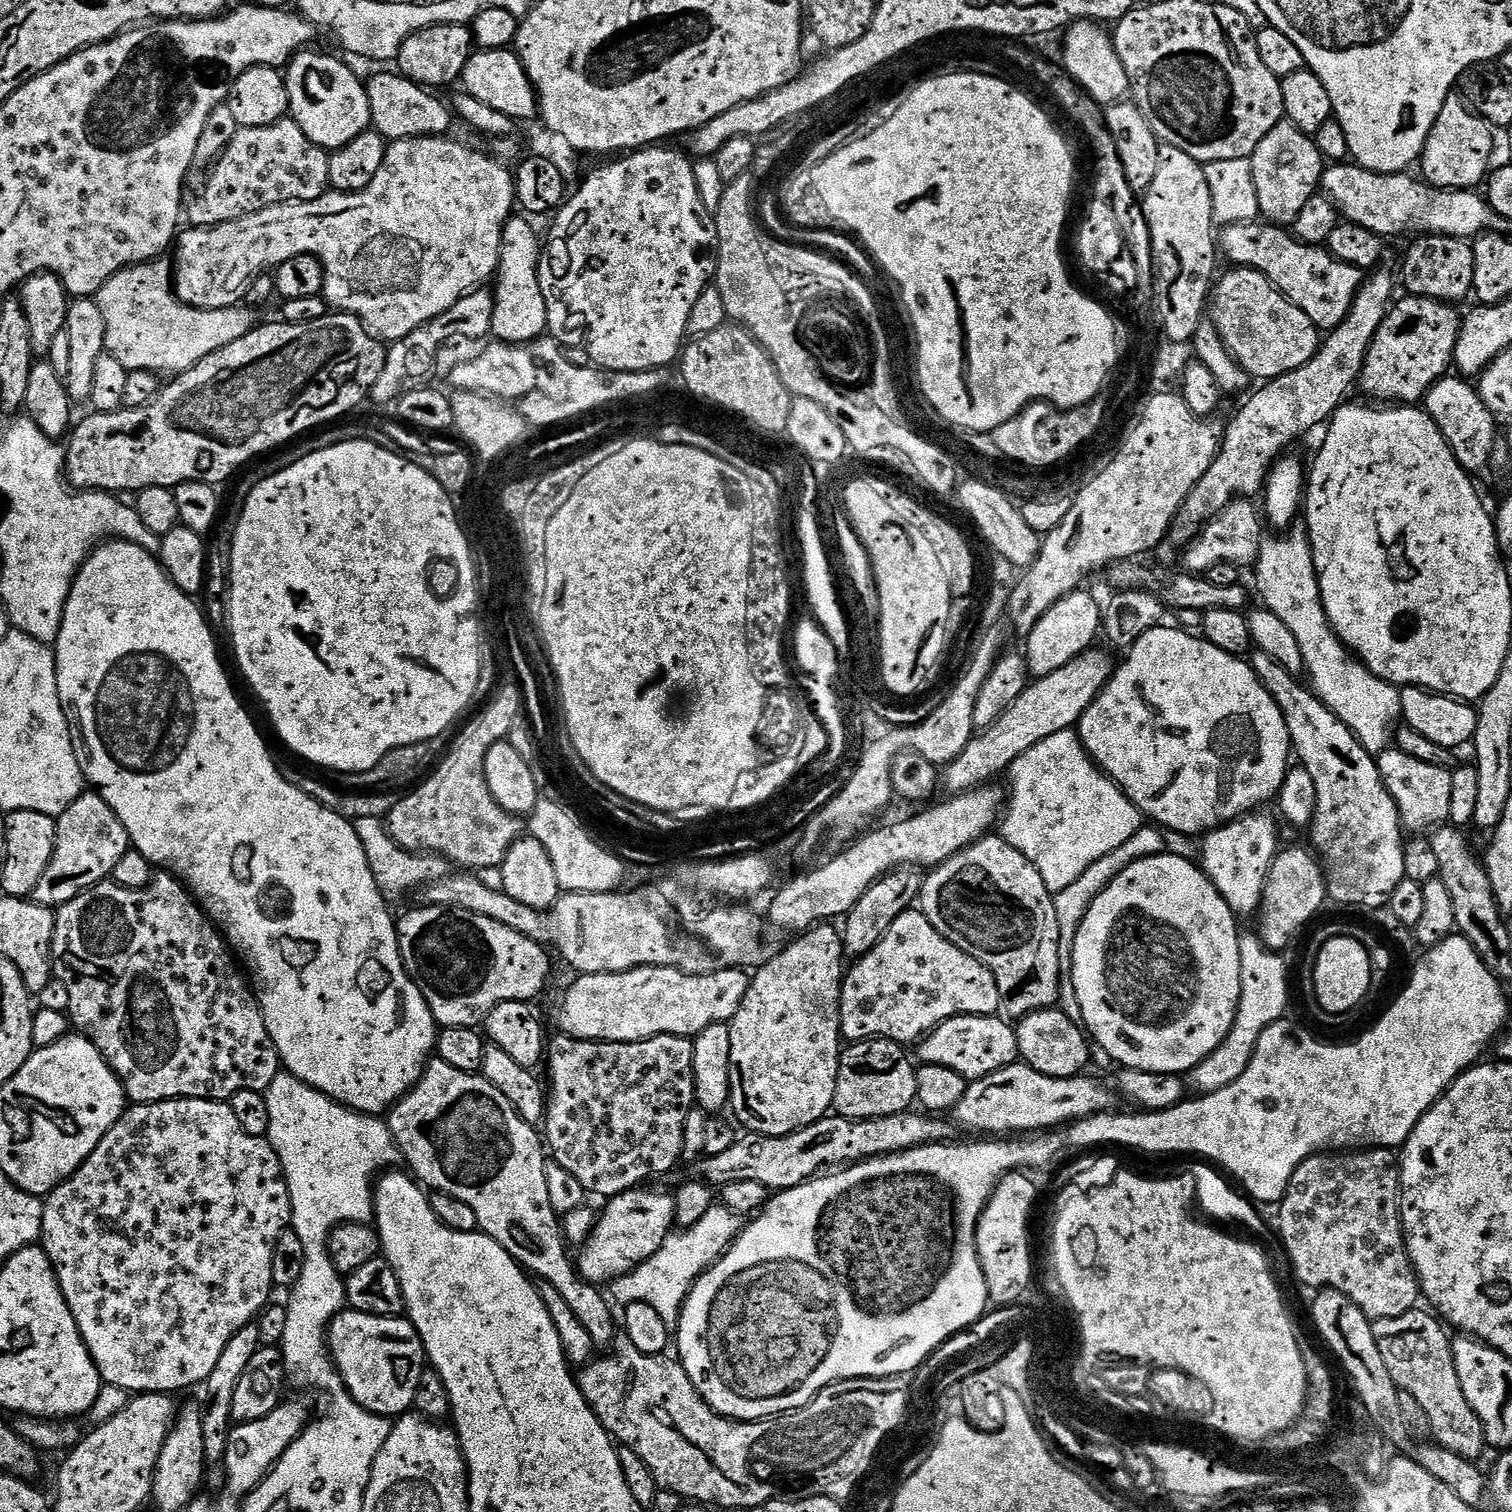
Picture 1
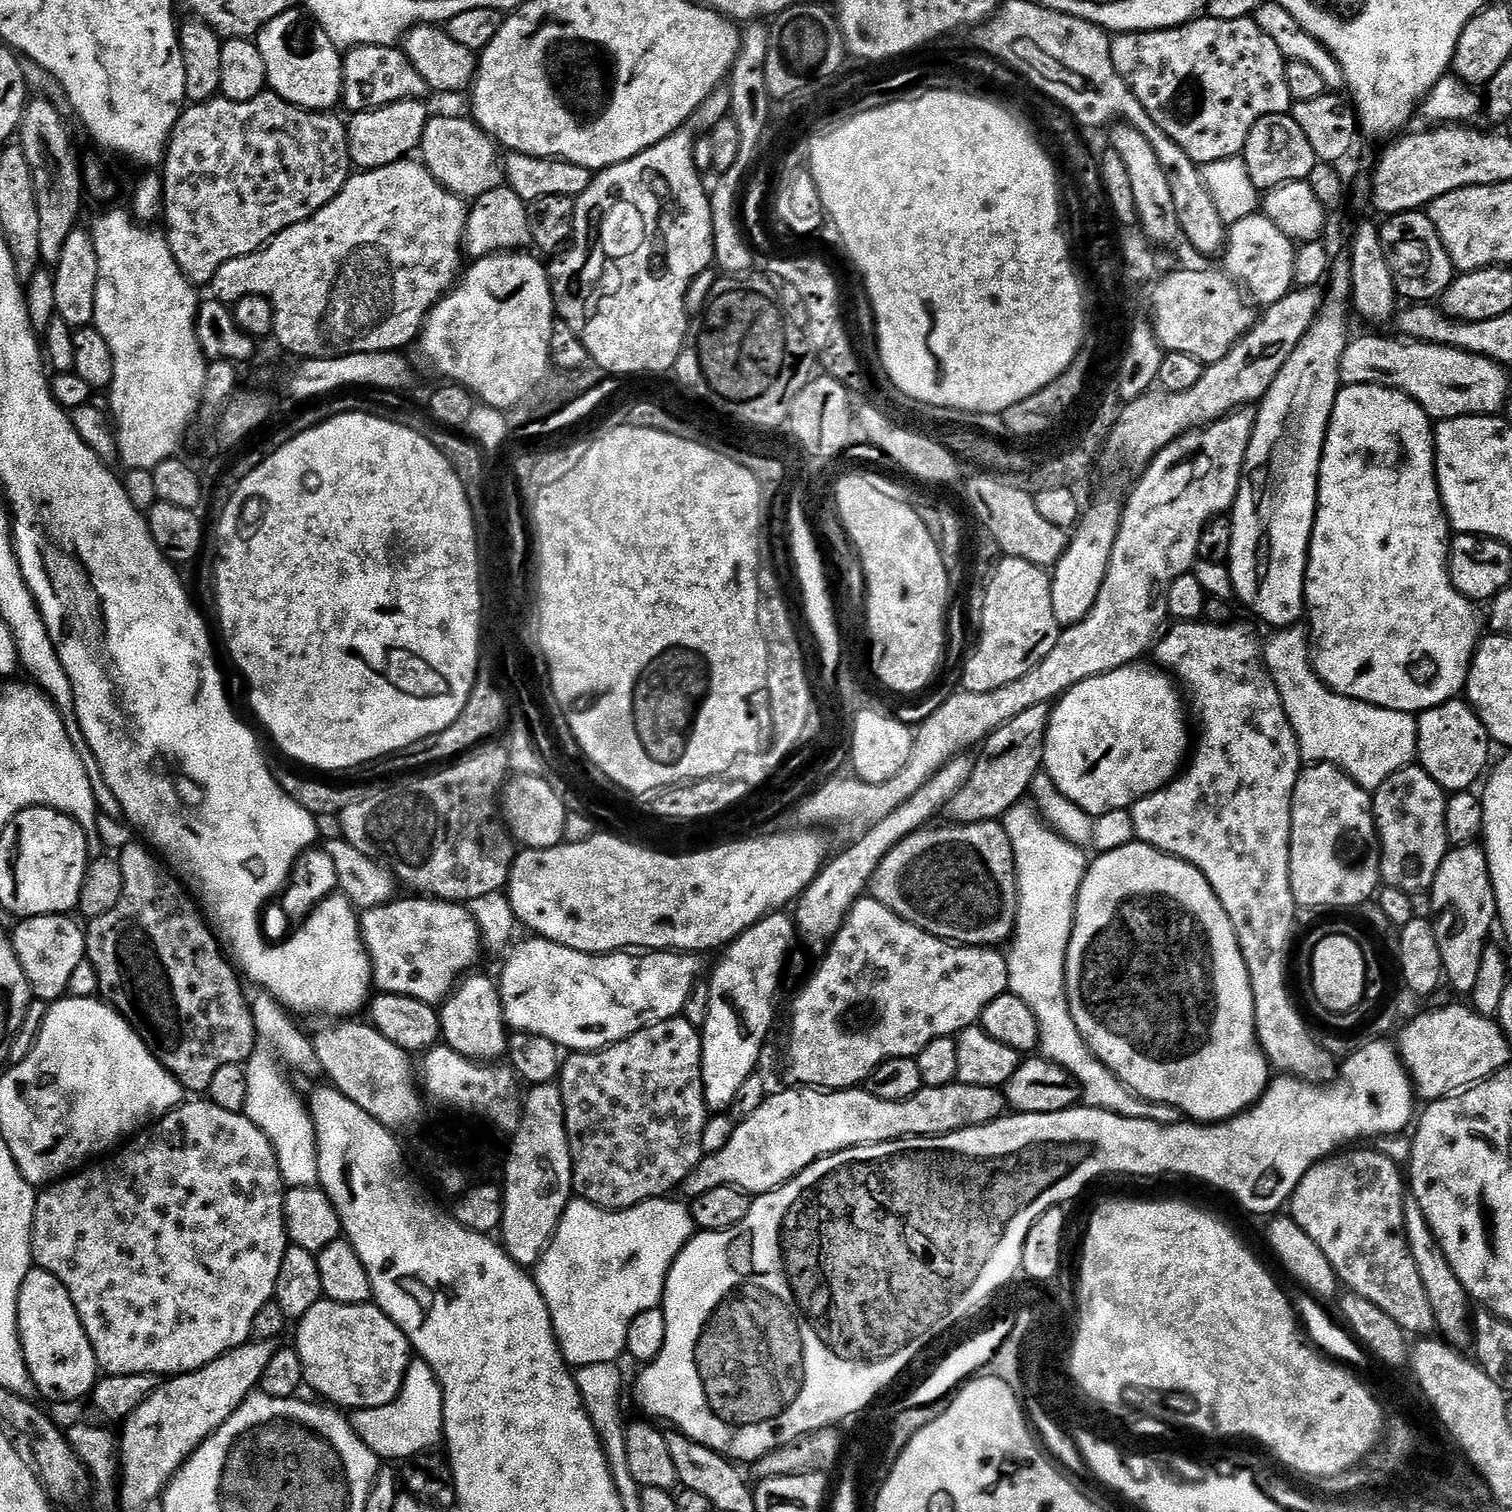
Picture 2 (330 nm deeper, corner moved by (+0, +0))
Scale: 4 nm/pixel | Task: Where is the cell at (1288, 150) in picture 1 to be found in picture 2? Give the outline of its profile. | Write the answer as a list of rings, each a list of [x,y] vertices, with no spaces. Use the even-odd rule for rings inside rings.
[[[1291,114],[1264,116],[1254,122],[1246,138],[1242,161],[1250,182],[1257,190],[1276,188],[1280,184],[1289,184],[1295,180],[1307,181],[1308,175],[1318,163],[1306,134],[1302,134],[1302,126],[1294,122]]]

